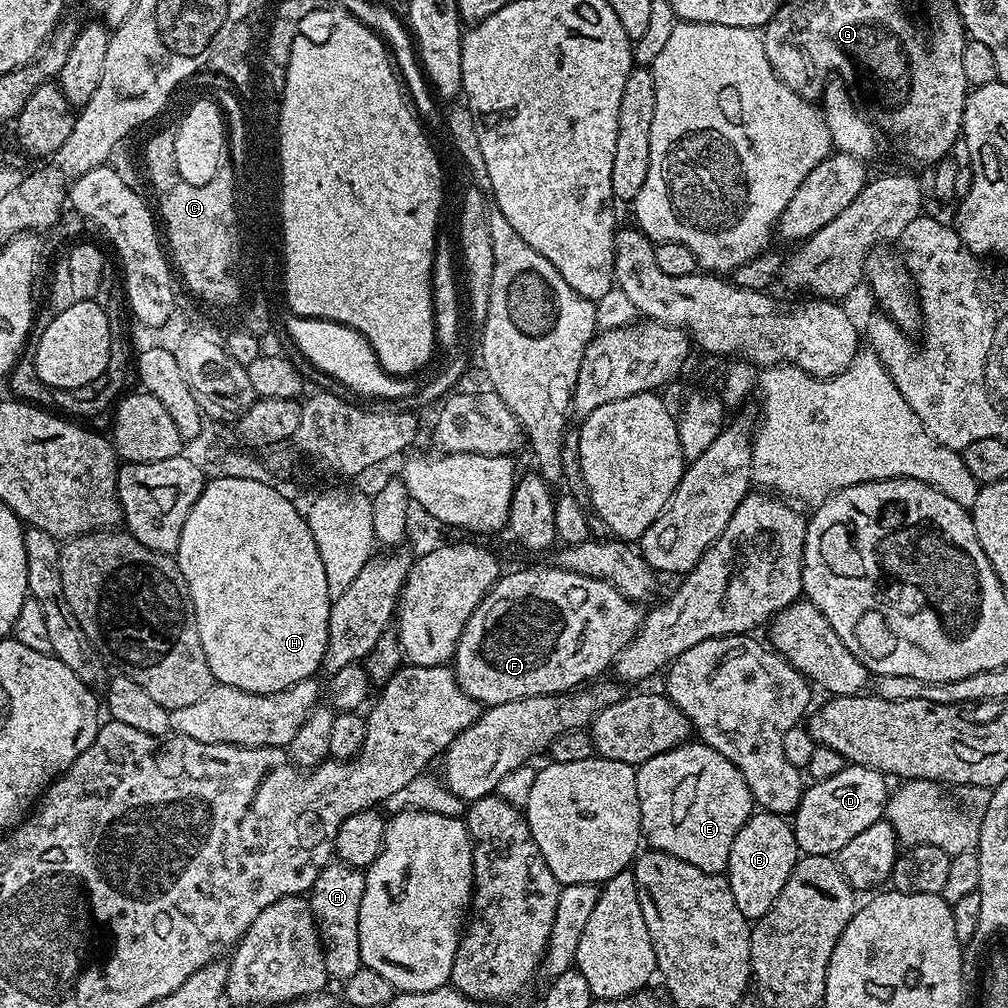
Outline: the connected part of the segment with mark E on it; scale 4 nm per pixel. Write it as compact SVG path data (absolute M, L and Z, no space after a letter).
M689 742L680 744L668 752L658 754L654 758L647 760L644 764L639 765L636 768L636 781L638 782L638 806L640 807L640 835L643 843L649 849L665 852L674 858L682 858L682 862L690 862L690 866L698 866L698 870L706 870L707 872L715 872L717 874L723 873L728 866L730 846L734 846L734 838L738 834L738 830L742 830L742 826L749 820L754 811L754 801L750 790L746 786L746 778L742 778L742 774L734 766L734 762L722 758L722 754L718 754L718 750L708 747L703 742Z

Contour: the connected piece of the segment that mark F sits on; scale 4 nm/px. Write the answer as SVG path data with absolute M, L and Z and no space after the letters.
M559 566L553 568L524 568L521 572L512 572L501 575L486 598L482 598L480 605L470 614L466 626L462 630L462 638L458 638L456 655L454 657L454 671L458 686L470 698L474 698L481 706L491 706L510 702L511 700L521 700L522 698L534 698L535 696L558 696L567 694L589 682L595 681L604 671L613 667L616 655L625 648L636 636L636 631L640 629L642 612L639 612L637 605L633 601L627 600L610 582L583 576L577 572L571 572Z

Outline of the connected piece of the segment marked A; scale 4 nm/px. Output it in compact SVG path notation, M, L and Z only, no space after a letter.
M330 862L319 872L308 896L312 916L320 932L328 975L331 979L338 979L338 982L348 980L363 967L358 939L358 918L364 893L365 873L361 869L352 868L348 864Z

